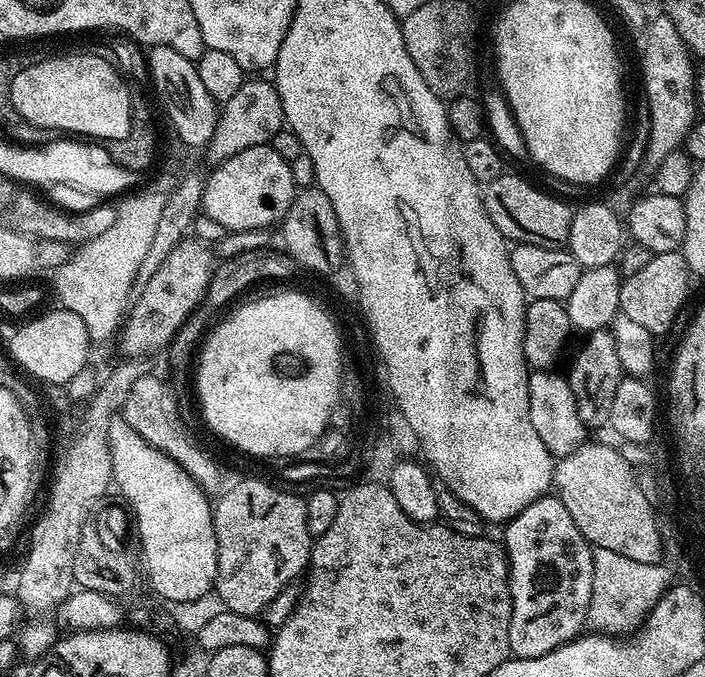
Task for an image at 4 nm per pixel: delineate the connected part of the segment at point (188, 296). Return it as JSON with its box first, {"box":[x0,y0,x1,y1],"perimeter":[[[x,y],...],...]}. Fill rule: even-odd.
{"box":[120,236,216,356],"perimeter":[[[196,236],[189,237],[178,243],[167,254],[166,258],[147,280],[137,302],[135,299],[135,302],[131,305],[120,334],[125,350],[130,353],[127,355],[140,356],[136,354],[152,352],[156,347],[163,349],[171,343],[176,332],[185,323],[189,315],[203,303],[214,271],[214,263],[212,264],[212,262],[216,258],[211,245],[206,240]]]}

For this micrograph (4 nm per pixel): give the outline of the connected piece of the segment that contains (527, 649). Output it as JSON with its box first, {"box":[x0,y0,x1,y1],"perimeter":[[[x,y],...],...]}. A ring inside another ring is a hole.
{"box":[502,494,594,660],"perimeter":[[[545,494],[534,502],[530,502],[530,506],[526,506],[517,516],[513,516],[511,520],[503,525],[503,528],[504,540],[502,539],[502,547],[508,558],[508,594],[510,597],[508,633],[510,634],[510,653],[517,660],[538,658],[542,654],[550,654],[550,650],[554,650],[558,646],[569,644],[570,641],[576,639],[577,636],[585,631],[584,624],[589,623],[588,607],[594,590],[594,558],[592,557],[594,548],[593,545],[589,544],[588,539],[584,537],[582,530],[578,526],[574,526],[574,518],[570,518],[570,510],[566,510],[566,506],[562,506],[560,497],[556,494]]]}

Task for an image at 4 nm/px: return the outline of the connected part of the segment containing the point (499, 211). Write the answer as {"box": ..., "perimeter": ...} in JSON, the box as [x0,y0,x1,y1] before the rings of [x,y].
{"box":[482,174,573,248],"perimeter":[[[511,174],[499,176],[494,178],[494,182],[483,185],[482,195],[486,206],[486,214],[490,214],[490,222],[494,222],[494,226],[498,226],[498,230],[504,235],[505,240],[517,244],[536,244],[540,248],[567,245],[573,209],[571,207],[567,208],[559,195],[551,196],[550,193],[535,188],[530,181],[523,180],[520,176],[511,176]]]}

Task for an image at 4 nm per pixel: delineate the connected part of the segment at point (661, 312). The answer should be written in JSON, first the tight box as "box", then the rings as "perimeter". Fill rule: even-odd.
{"box":[619,251,688,334],"perimeter":[[[679,251],[657,252],[638,270],[638,274],[623,277],[619,311],[626,318],[646,326],[654,334],[664,332],[680,316],[688,300],[688,263]]]}

